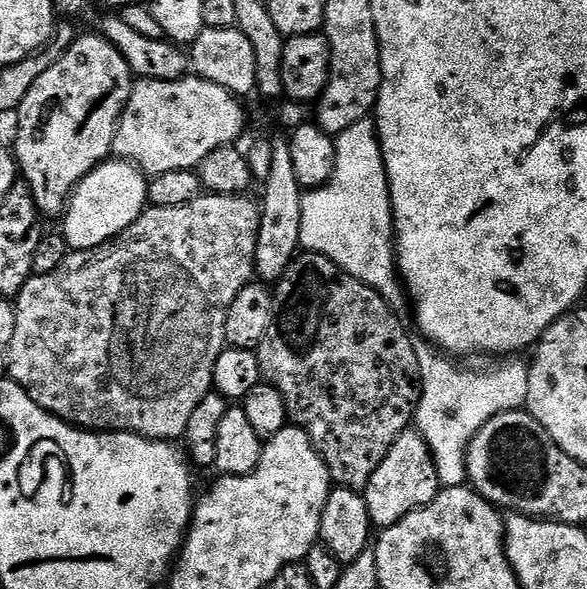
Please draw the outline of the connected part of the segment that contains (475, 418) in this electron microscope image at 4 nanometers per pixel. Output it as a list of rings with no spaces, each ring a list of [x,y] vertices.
[[[421,339],[414,344],[413,350],[419,359],[421,372],[421,398],[417,404],[415,428],[433,456],[435,471],[439,475],[442,486],[453,489],[456,485],[465,485],[467,474],[465,472],[465,457],[469,453],[471,439],[483,427],[483,423],[491,423],[495,415],[525,409],[527,403],[527,379],[529,366],[521,359],[501,359],[490,369],[460,369],[456,360],[450,359],[446,354],[438,351],[428,341]]]

